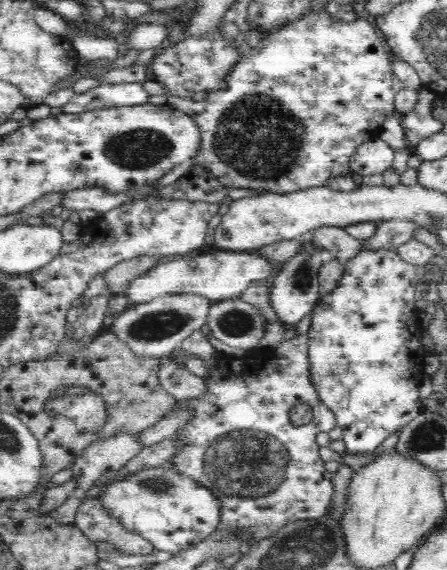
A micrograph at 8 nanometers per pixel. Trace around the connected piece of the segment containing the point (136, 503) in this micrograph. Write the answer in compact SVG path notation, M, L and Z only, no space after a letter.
M168 463L150 466L122 480L104 484L96 499L100 499L108 515L120 521L124 529L134 531L158 550L173 554L200 545L200 542L217 530L219 523L217 497L204 489L204 486L193 482L187 474L177 473Z

